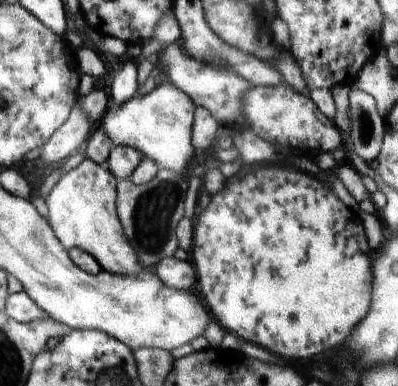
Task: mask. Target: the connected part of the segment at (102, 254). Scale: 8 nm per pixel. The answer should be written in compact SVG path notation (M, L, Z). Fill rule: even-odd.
M89 158L83 160L77 168L57 180L45 202L49 208L49 224L65 250L71 252L73 248L79 248L87 252L97 260L101 272L109 274L139 276L145 270L129 246L117 218L117 182L107 168L101 168Z

